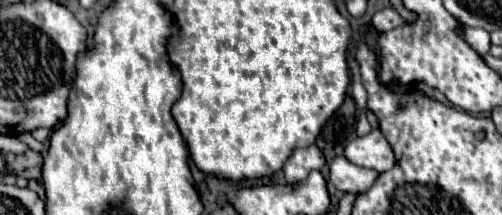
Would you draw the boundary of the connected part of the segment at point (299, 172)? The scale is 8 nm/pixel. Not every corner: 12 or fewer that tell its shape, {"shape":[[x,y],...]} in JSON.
{"shape":[[319,147],[295,149],[283,167],[285,181],[301,183],[321,171]]}

